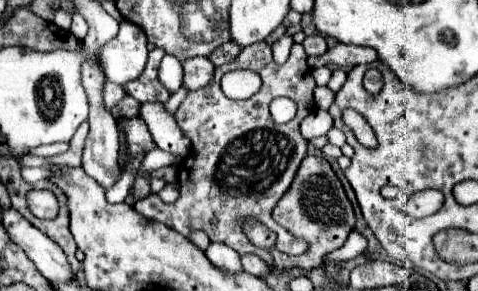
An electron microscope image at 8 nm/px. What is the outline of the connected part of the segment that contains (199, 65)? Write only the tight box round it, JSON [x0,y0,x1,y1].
[182,58,216,90]

